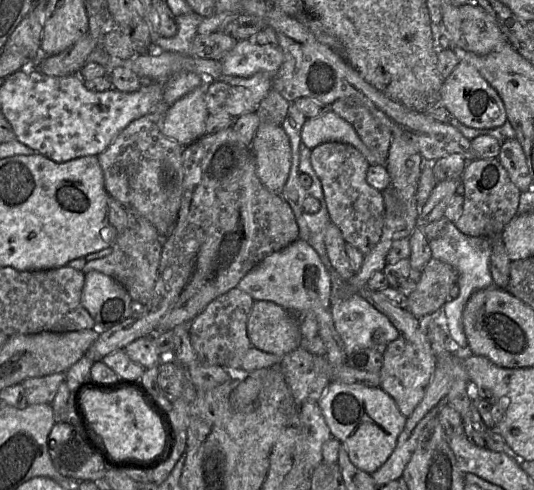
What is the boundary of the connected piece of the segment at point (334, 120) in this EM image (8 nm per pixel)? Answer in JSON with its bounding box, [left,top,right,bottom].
[301,111,376,166]

